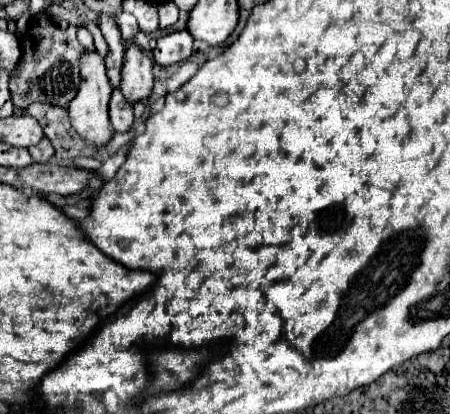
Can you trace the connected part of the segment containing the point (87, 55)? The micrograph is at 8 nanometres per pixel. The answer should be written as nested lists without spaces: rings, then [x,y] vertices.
[[[84,50],[80,56],[78,68],[80,68],[80,86],[78,86],[78,94],[68,104],[70,122],[84,140],[100,146],[100,144],[106,144],[112,136],[112,126],[108,120],[108,102],[110,102],[110,94],[112,94],[112,84],[106,76],[104,58],[100,56],[98,50]]]

